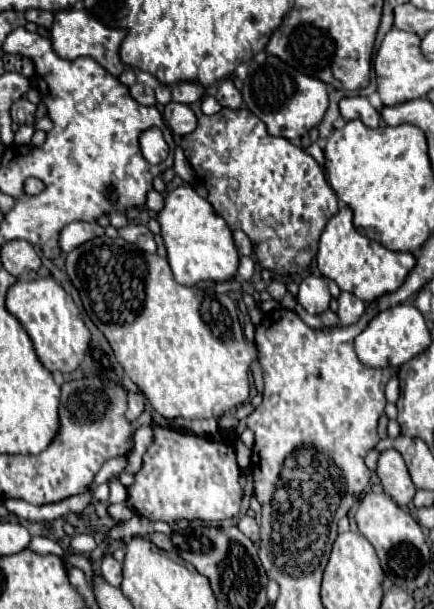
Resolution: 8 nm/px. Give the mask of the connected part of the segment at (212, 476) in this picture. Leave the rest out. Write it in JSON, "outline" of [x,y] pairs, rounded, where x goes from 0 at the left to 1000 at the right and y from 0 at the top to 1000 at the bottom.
{"outline":[[[353,700],[353,726],[329,745],[329,765],[311,778],[311,791],[293,798],[293,824],[311,834],[320,847],[339,854],[376,854],[399,860],[403,854],[518,854],[546,847],[555,834],[555,798],[551,798],[551,765],[541,752],[541,736],[500,722],[449,716],[435,709],[408,709],[399,703]]]}

